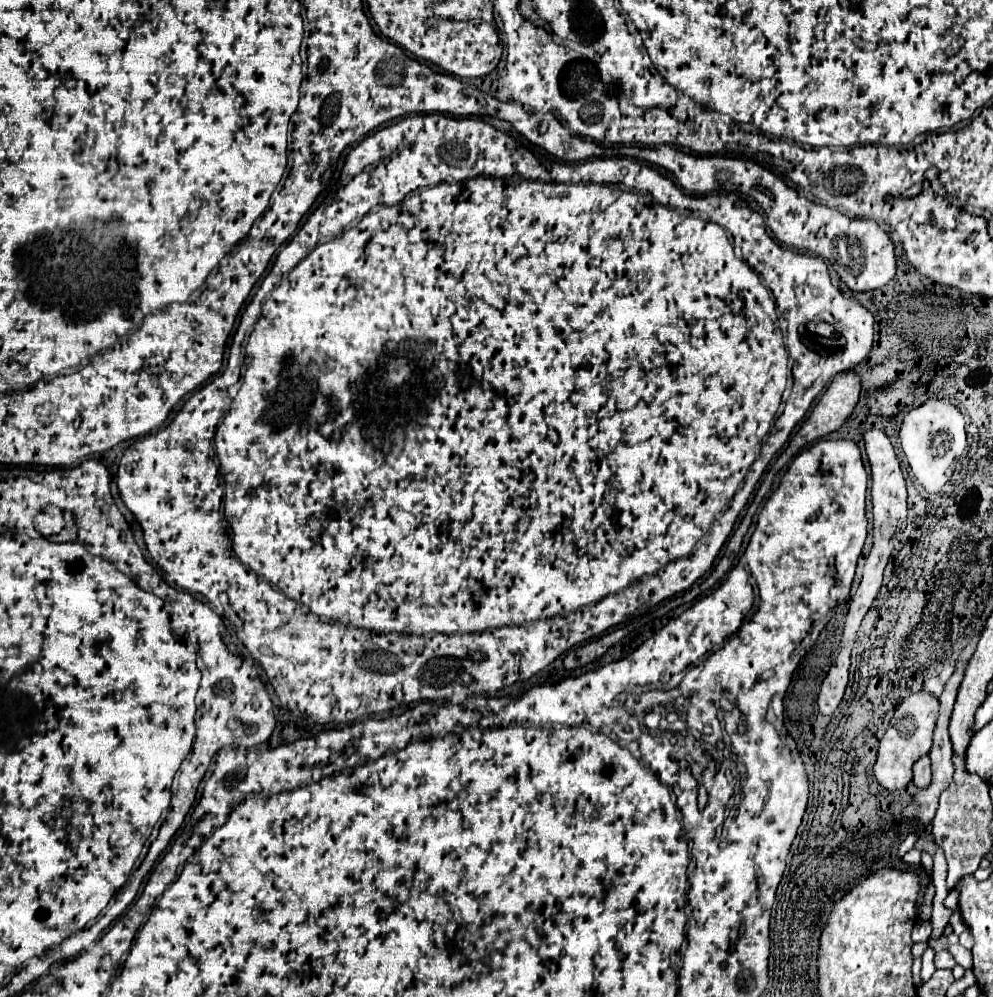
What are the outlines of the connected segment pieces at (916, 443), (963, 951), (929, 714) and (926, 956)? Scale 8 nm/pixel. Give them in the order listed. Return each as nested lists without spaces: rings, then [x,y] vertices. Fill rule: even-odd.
[[[930,400],[910,410],[904,416],[904,424],[898,436],[906,460],[910,464],[910,470],[918,478],[918,482],[926,488],[926,492],[940,492],[946,486],[946,482],[950,482],[954,466],[968,446],[966,424],[960,410],[944,400]]]
[[[960,944],[950,945],[947,950],[954,954],[954,960],[960,964],[960,966],[964,966],[966,970],[970,970],[972,968],[972,952]]]
[[[920,690],[900,702],[896,708],[890,726],[880,742],[878,748],[878,760],[874,764],[874,776],[886,790],[902,790],[912,782],[912,766],[922,754],[930,754],[932,746],[932,732],[938,720],[938,708],[940,702],[934,694]]]
[[[928,948],[924,954],[922,954],[922,980],[930,980],[930,976],[934,974],[934,950]]]

